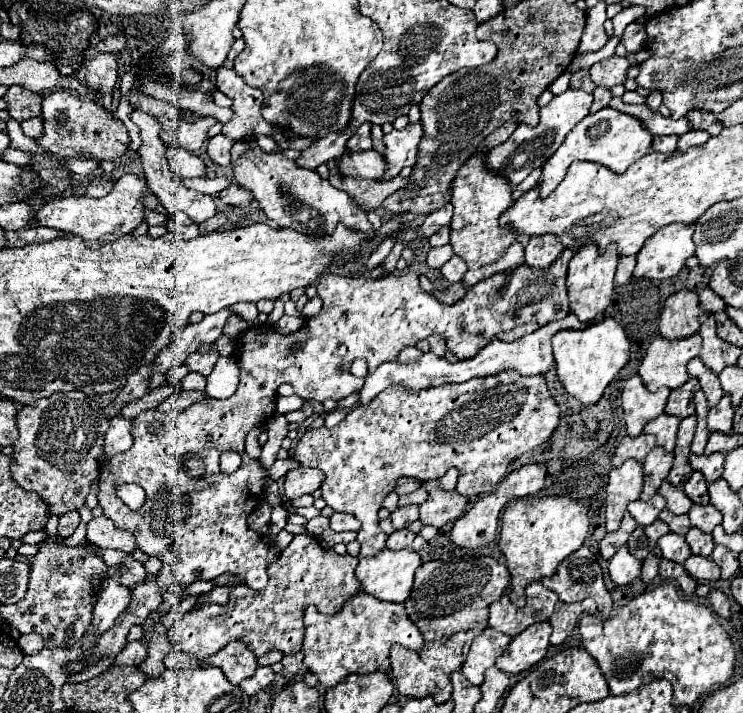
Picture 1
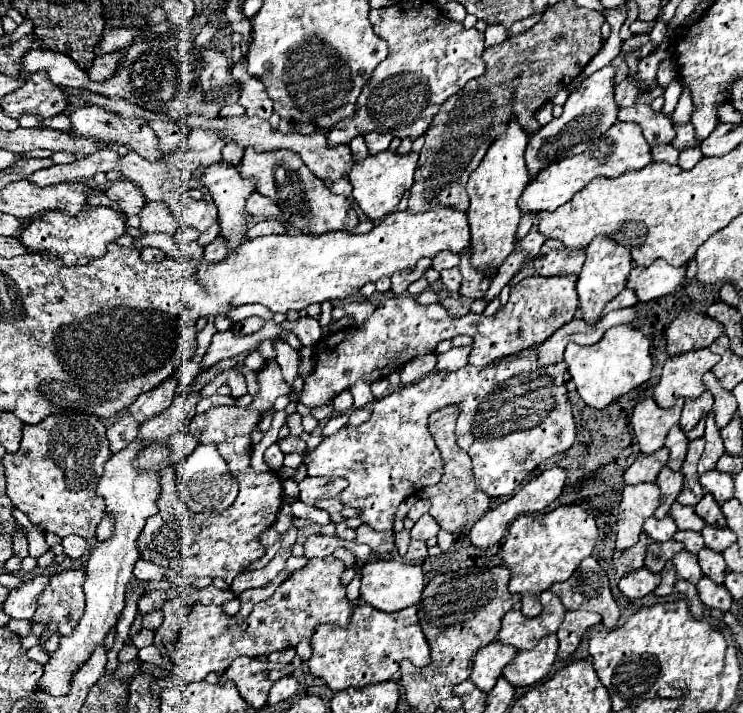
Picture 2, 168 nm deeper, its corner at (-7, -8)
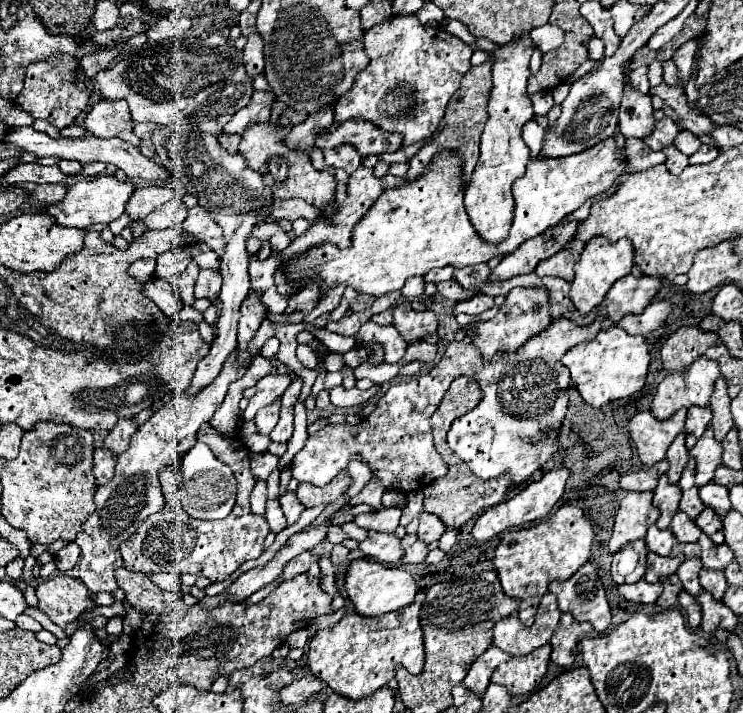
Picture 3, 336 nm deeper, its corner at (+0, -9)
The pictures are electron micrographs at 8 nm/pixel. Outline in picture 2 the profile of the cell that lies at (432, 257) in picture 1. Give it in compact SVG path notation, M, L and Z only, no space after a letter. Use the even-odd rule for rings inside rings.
M450 268L450 270L440 272L440 280L444 282L444 286L446 286L446 288L450 288L450 290L458 290L458 288L460 288L458 268Z

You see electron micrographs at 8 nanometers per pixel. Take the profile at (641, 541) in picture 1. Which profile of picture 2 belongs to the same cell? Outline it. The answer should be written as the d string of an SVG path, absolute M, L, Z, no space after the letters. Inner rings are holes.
M668 540L668 542L650 542L648 544L648 550L646 550L646 560L644 560L644 566L650 570L650 572L654 572L654 574L658 574L662 568L664 568L664 564L676 554L676 552L680 552L684 548L684 544L680 544L680 542L676 542L676 540Z

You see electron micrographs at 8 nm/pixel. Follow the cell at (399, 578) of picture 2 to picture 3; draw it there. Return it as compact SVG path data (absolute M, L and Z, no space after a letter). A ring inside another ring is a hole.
M355 559L355 561L351 561L351 565L345 573L345 591L359 615L377 617L377 615L383 615L383 613L389 613L389 611L395 611L395 609L401 609L401 607L413 603L415 593L417 593L417 583L411 577L411 573L407 573L401 567L391 569L391 567L385 567L375 561Z

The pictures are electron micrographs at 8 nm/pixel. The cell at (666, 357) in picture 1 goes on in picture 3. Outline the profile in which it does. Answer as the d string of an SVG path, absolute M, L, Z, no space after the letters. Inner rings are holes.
M705 357L697 359L685 371L671 373L657 387L651 411L659 421L665 421L681 407L707 407L713 395L713 385L721 377L719 365Z

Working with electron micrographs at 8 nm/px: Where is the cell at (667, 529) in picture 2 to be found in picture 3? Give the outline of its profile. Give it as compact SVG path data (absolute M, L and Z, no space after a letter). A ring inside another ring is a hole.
M651 525L647 531L647 537L645 537L645 543L647 543L649 551L653 551L657 555L669 555L673 545L677 543L677 539L673 537L671 529L661 531L661 529L657 529L657 525Z

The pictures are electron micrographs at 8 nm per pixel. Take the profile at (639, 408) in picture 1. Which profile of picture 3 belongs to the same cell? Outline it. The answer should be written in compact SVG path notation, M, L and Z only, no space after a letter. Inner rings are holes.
M679 409L667 421L659 421L653 417L651 411L643 411L629 421L629 433L633 443L637 445L643 465L651 467L665 457L673 439L683 433L685 417L687 409Z

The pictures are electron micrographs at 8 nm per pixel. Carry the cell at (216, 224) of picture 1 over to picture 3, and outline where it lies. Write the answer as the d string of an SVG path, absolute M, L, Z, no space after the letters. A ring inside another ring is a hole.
M201 271L195 283L195 297L197 299L217 299L221 291L221 277L213 271Z

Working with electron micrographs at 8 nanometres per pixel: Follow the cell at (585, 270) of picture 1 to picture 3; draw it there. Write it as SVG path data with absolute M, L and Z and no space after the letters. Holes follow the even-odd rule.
M593 237L585 245L585 249L581 253L581 259L575 265L575 279L571 283L571 301L577 307L577 311L585 317L593 307L597 307L603 301L603 297L609 291L609 287L617 279L629 275L631 269L633 269L631 241L621 239L617 243L609 243L605 237Z

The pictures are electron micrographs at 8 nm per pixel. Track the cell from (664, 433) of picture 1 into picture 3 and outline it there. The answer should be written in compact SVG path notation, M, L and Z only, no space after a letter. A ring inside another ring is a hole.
M681 433L673 445L669 447L667 451L667 461L669 461L669 471L667 471L667 477L669 477L669 483L679 483L681 479L681 473L689 461L689 451L685 447L685 433Z

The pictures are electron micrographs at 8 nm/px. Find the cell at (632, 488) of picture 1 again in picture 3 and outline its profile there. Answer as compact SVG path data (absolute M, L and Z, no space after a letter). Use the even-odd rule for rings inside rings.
M629 491L625 499L621 501L621 507L615 517L615 527L611 539L609 539L609 551L615 553L625 543L643 539L649 525L653 525L659 519L657 507L651 505L653 493L633 493Z

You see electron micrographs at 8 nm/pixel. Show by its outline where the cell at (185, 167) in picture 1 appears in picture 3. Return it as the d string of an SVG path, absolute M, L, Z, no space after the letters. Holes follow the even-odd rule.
M121 99L121 101L99 101L93 111L89 113L87 117L87 123L85 123L87 131L99 135L99 137L105 137L105 139L111 139L111 137L119 137L123 141L129 141L133 143L135 147L139 147L141 139L133 135L133 119L129 115L129 107L127 107L127 101Z

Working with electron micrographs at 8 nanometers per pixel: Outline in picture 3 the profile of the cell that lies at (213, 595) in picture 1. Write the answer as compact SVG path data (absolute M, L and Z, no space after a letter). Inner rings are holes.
M311 551L301 553L299 557L291 559L291 561L285 565L285 569L283 569L283 575L281 575L281 577L287 581L287 579L291 579L291 577L295 577L295 575L307 573L307 571L309 571L309 567L311 567L311 563L319 563L319 559L321 559L321 555L315 555L315 553L311 553Z

